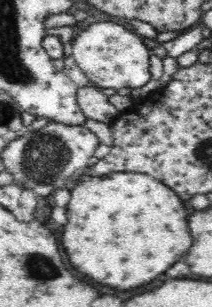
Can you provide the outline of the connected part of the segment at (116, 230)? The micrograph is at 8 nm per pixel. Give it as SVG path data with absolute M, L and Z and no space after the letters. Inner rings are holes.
M112 172L104 176L104 178L90 178L88 182L78 184L72 190L72 200L68 204L68 224L64 228L66 230L62 232L62 244L64 244L64 252L68 254L70 264L80 274L88 276L90 280L94 280L94 282L98 282L102 286L116 288L116 290L132 290L132 288L138 288L138 286L144 286L144 284L152 282L158 274L164 274L170 266L174 266L188 252L188 248L192 246L192 238L190 238L190 232L188 232L188 210L184 208L184 202L178 198L176 192L172 192L162 182L143 172Z

